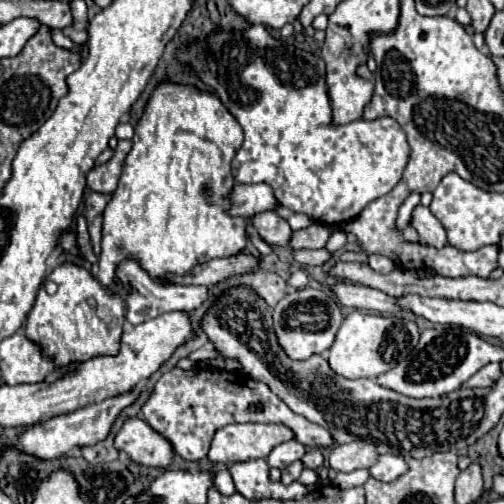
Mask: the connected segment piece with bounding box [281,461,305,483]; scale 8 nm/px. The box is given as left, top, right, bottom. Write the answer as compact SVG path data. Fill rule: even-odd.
M295 461L295 463L291 463L291 465L285 469L285 473L287 473L287 479L281 479L281 481L283 481L283 483L293 483L293 481L297 481L303 469L305 469L305 465L303 465L301 461Z

